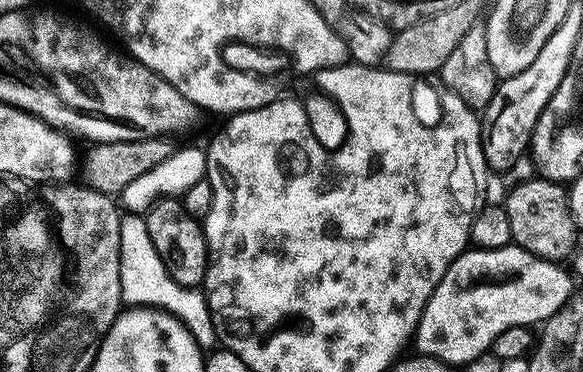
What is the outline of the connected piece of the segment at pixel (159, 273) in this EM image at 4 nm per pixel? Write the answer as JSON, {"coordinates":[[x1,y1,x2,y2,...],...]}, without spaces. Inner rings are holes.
{"coordinates":[[127,213,121,218,120,225,120,285,121,298,135,307,154,307,166,310,176,316,202,347,216,342,216,335,207,305,206,296,198,288,178,285,167,273,155,247,151,244,150,234,144,218,137,213]]}

